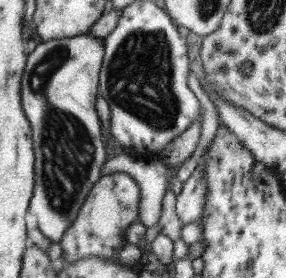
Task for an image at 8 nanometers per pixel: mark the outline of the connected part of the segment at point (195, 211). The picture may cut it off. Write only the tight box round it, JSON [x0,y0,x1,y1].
[175,162,206,224]

